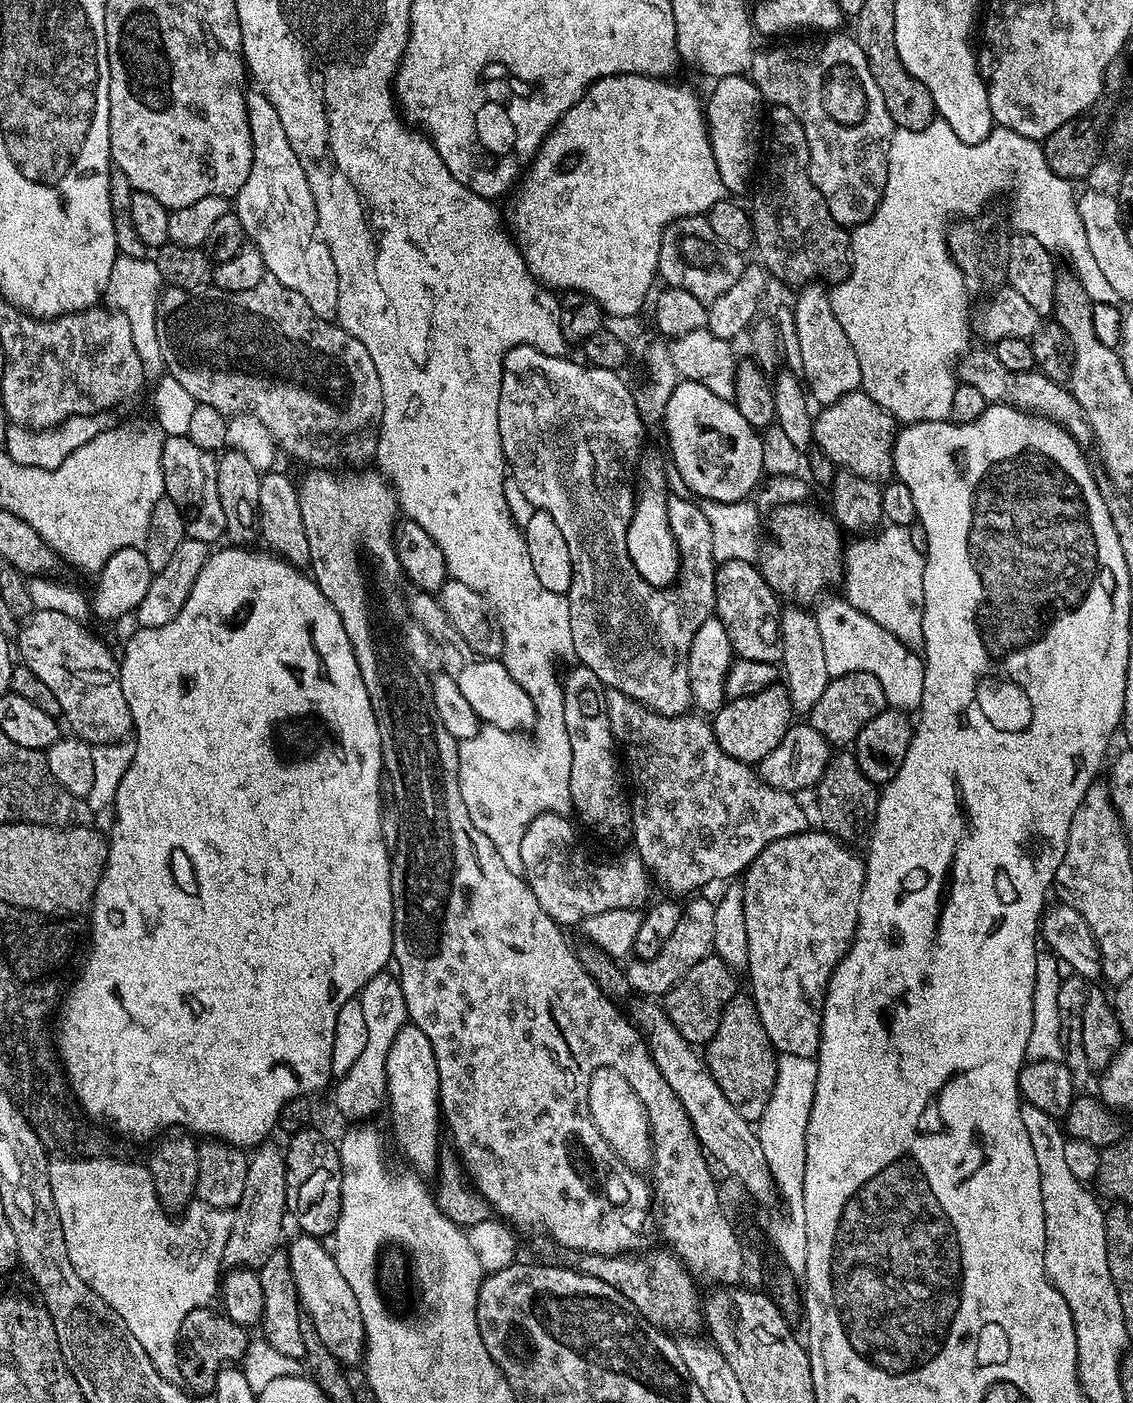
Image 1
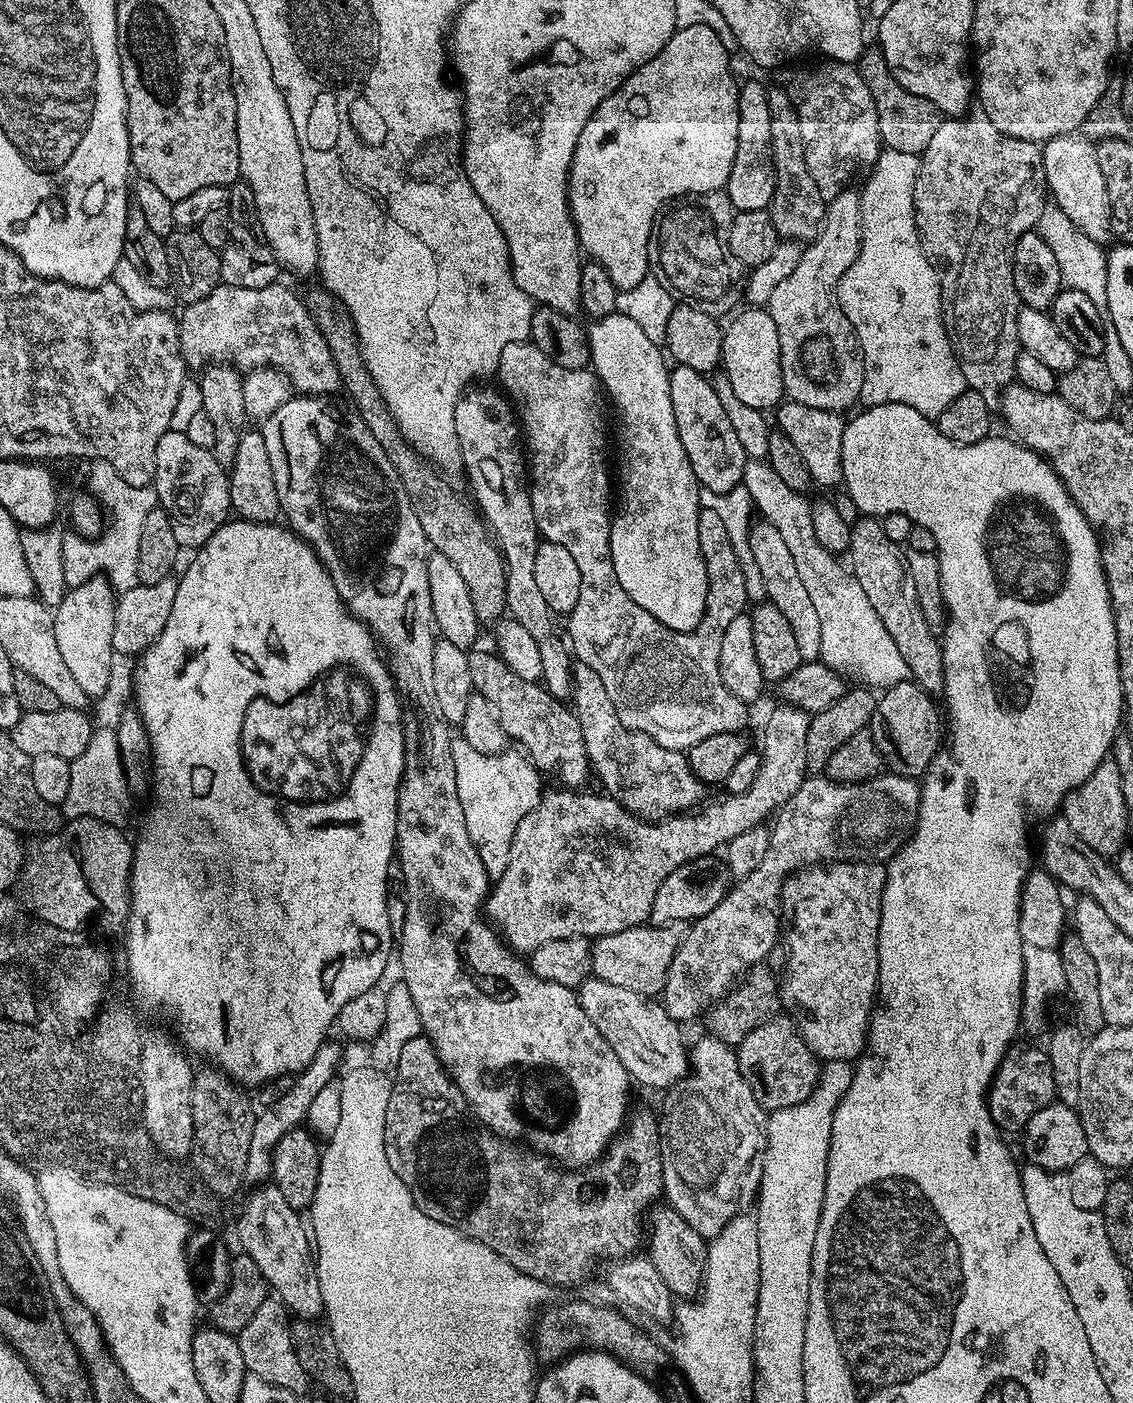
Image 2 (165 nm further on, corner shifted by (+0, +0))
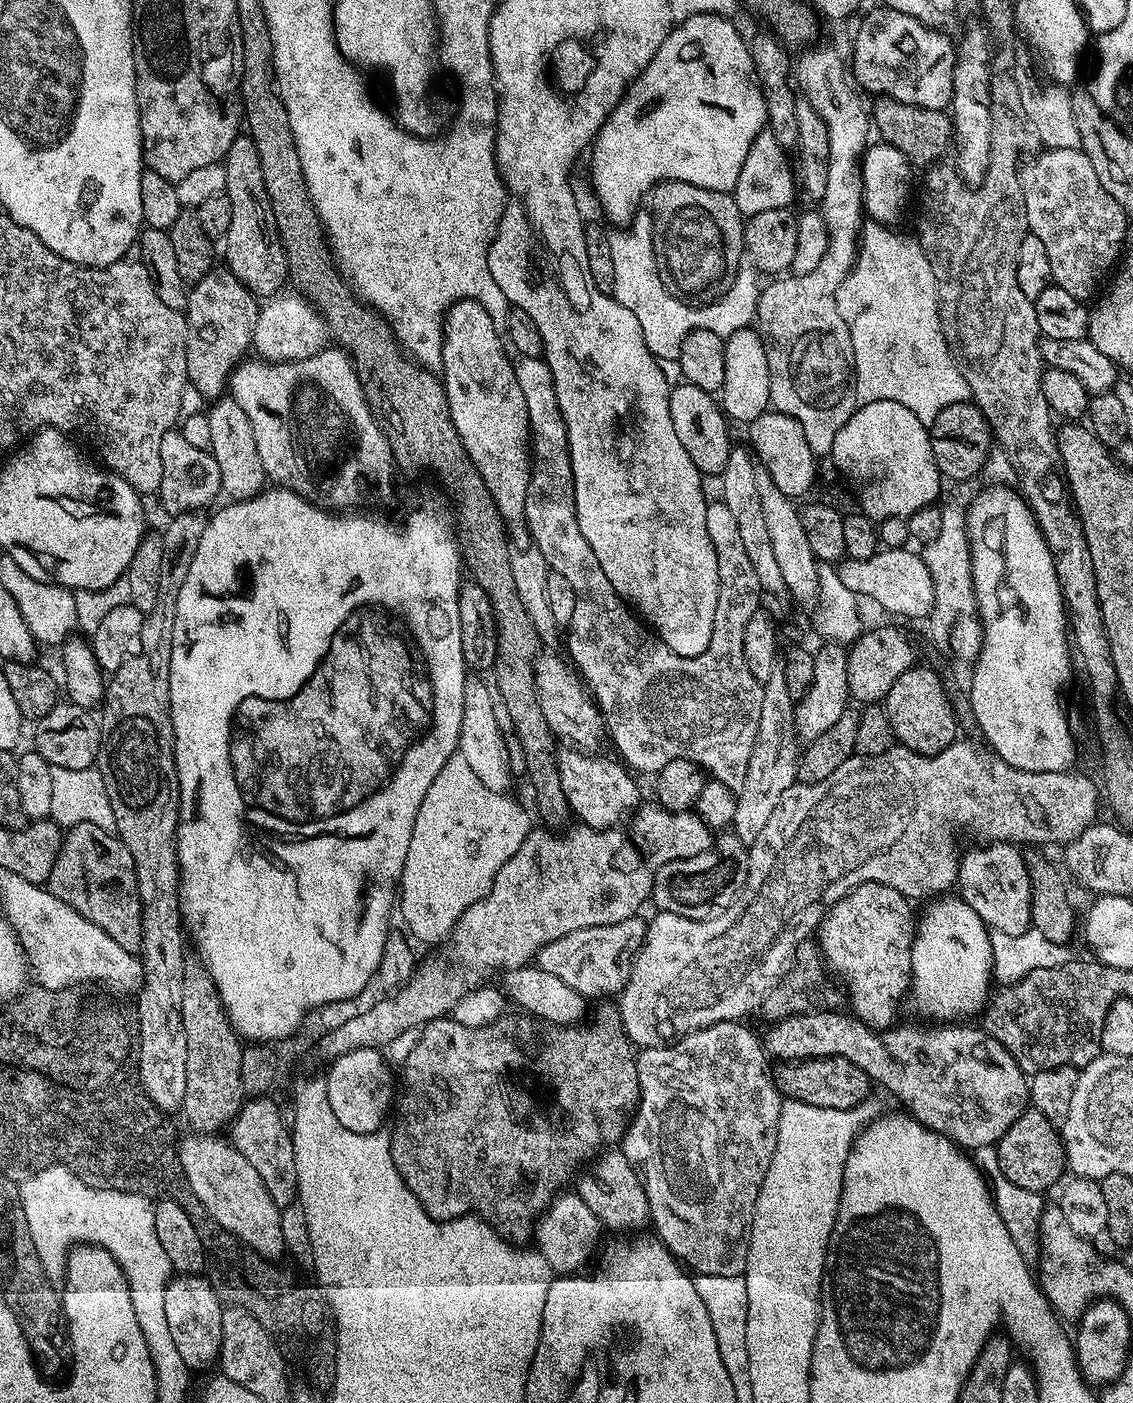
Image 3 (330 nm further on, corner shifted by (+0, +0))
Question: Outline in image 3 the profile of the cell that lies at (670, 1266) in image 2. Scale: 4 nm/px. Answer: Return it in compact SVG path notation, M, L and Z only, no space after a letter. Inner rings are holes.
M605 1150L599 1153L579 1173L575 1184L576 1195L582 1198L582 1202L586 1202L586 1206L590 1206L590 1210L594 1210L594 1214L600 1219L605 1229L636 1228L632 1230L640 1230L643 1229L640 1228L643 1224L649 1223L644 1184L641 1183L640 1175L636 1173L636 1168L626 1158L623 1150Z

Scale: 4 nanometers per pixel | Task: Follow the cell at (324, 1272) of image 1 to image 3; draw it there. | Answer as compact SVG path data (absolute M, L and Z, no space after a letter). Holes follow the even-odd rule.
M191 1134L185 1138L181 1144L178 1144L178 1155L180 1157L180 1165L184 1171L184 1181L188 1183L188 1188L198 1198L200 1205L205 1208L211 1217L214 1224L220 1224L226 1231L229 1232L232 1238L237 1241L239 1239L246 1247L252 1248L251 1250L257 1256L263 1256L266 1260L273 1262L279 1261L279 1256L284 1252L284 1220L282 1217L282 1209L274 1202L274 1198L270 1198L270 1190L266 1190L266 1186L262 1182L262 1178L258 1178L258 1170L254 1170L254 1166L250 1166L250 1162L246 1162L246 1158L242 1158L242 1154L238 1154L238 1150L227 1139L219 1140L221 1137L216 1134Z

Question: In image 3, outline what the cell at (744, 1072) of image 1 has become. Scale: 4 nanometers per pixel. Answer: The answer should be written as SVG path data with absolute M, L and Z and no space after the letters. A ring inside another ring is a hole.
M823 1056L813 1060L784 1062L775 1069L774 1079L781 1097L801 1100L810 1106L822 1106L830 1110L850 1110L869 1099L870 1081L867 1074L854 1062L837 1056Z

